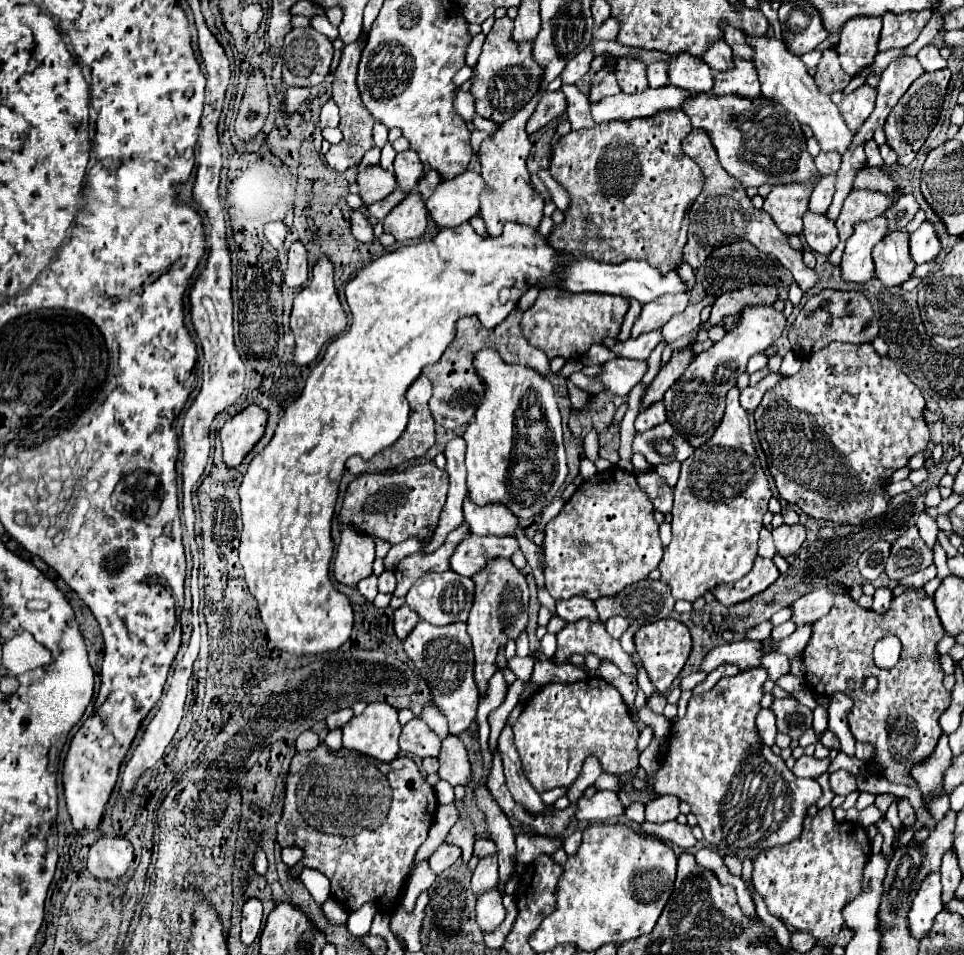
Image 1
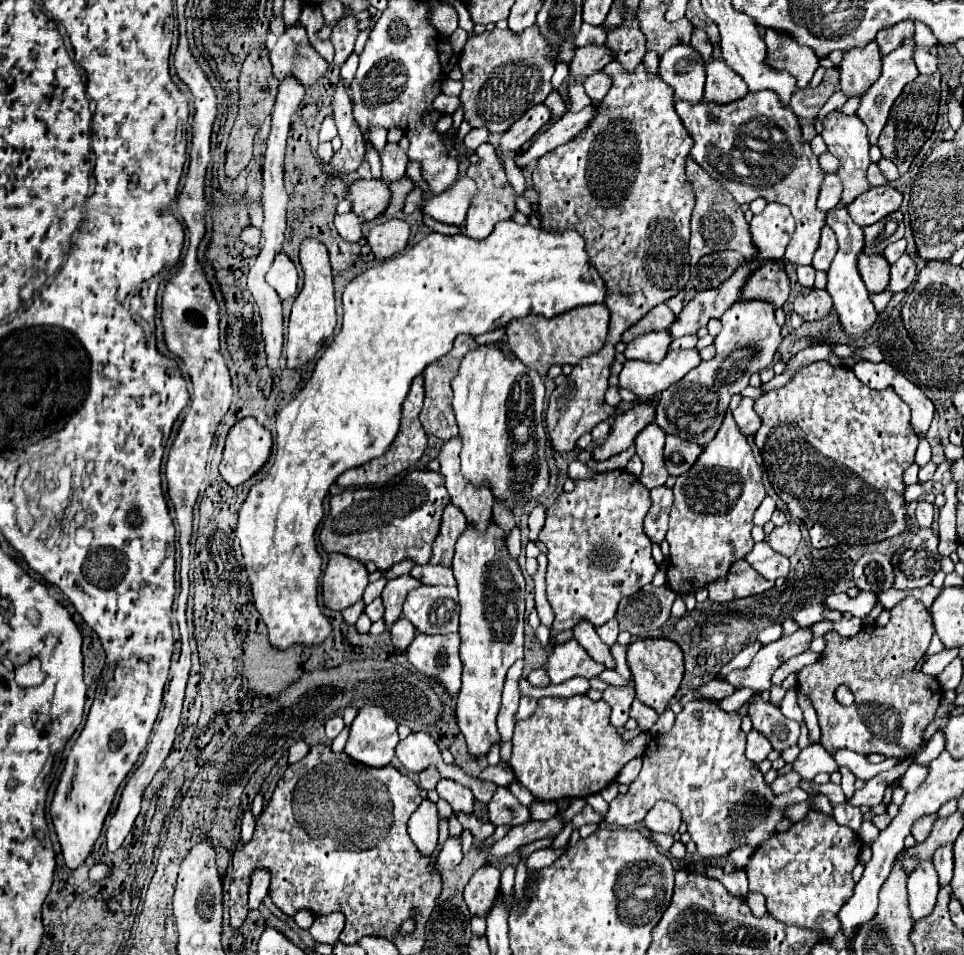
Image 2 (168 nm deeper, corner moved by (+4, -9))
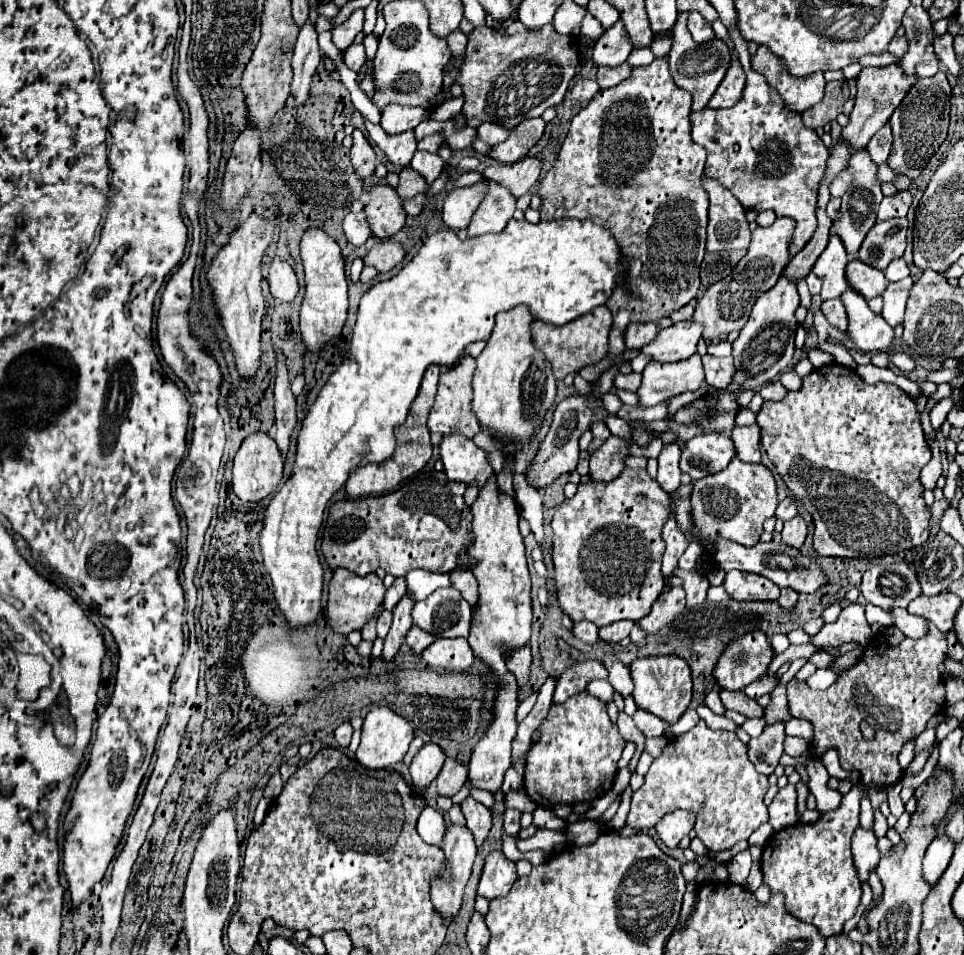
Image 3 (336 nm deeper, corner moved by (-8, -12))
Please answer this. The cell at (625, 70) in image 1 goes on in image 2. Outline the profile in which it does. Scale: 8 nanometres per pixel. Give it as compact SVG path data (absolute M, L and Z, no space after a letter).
M624 11L624 21L608 33L606 43L616 51L616 61L620 61L622 67L630 71L642 63L646 53L646 39L640 31L640 21L630 11Z

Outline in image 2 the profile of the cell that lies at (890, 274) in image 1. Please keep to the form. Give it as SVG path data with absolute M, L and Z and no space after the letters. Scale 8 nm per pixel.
M860 253L858 255L858 271L860 271L860 277L866 285L866 289L870 293L880 293L888 287L888 271L890 271L890 265L888 261L882 257L882 255L864 255Z

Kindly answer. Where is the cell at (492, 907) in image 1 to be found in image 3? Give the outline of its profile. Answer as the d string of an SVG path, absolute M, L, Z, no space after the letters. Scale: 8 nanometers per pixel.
M494 850L484 864L484 872L478 884L478 896L484 896L486 900L492 900L496 896L508 894L512 888L512 882L516 882L516 864L510 862L500 850Z

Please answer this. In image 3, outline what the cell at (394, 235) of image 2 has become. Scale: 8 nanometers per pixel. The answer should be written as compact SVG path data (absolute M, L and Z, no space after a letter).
M380 240L374 248L364 256L366 266L374 266L378 272L388 272L404 258L404 246L396 240Z

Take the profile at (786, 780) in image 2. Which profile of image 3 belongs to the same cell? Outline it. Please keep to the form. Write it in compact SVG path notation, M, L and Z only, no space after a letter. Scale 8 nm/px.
M788 784L784 788L778 790L778 794L774 796L772 804L768 806L770 808L770 824L776 832L792 826L798 822L798 816L796 816L796 786L794 784Z

